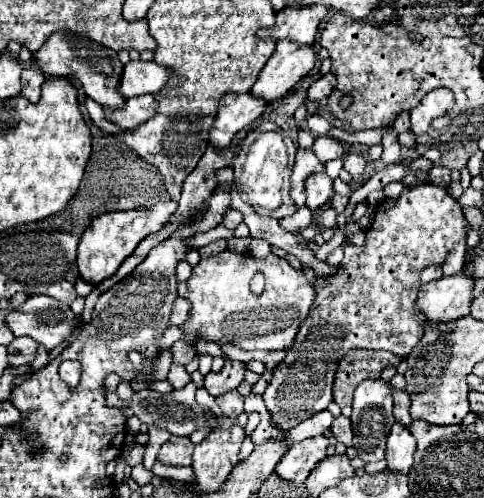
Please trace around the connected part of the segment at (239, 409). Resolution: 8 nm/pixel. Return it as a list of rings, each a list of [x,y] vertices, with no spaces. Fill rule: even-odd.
[[[236,390],[216,396],[216,404],[220,406],[222,416],[228,420],[234,420],[244,412],[244,396],[240,396]]]

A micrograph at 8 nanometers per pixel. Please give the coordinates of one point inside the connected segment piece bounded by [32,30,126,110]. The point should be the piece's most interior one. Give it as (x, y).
(64, 54)

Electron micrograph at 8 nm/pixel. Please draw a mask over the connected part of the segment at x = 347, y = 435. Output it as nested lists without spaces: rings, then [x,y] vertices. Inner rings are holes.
[[[336,416],[334,422],[332,422],[332,432],[334,432],[334,438],[346,446],[352,446],[352,428],[350,428],[350,418],[346,416]]]

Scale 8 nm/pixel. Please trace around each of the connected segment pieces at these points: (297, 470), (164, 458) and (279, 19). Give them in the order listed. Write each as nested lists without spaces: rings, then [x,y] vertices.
[[[324,434],[294,444],[278,462],[276,474],[284,480],[304,482],[312,472],[312,468],[326,456],[326,448],[328,448],[328,438]]]
[[[172,436],[170,442],[160,448],[158,460],[168,466],[192,466],[192,450],[194,444],[190,442],[190,438]]]
[[[290,4],[276,14],[276,24],[270,28],[262,28],[260,38],[292,38],[298,44],[314,44],[316,32],[324,16],[328,14],[328,6],[300,6]]]

